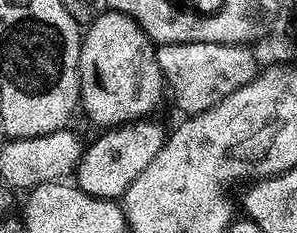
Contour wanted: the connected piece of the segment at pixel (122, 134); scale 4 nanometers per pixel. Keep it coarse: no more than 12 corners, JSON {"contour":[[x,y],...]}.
{"contour":[[154,118],[85,145],[77,187],[118,200],[166,145]]}

